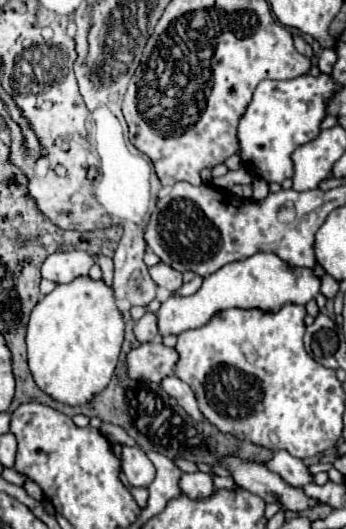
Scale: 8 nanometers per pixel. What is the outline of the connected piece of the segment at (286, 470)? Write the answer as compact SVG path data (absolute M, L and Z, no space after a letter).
M286 450L274 452L274 456L266 462L266 468L276 472L290 486L304 486L312 482L312 476L300 458L294 458Z

